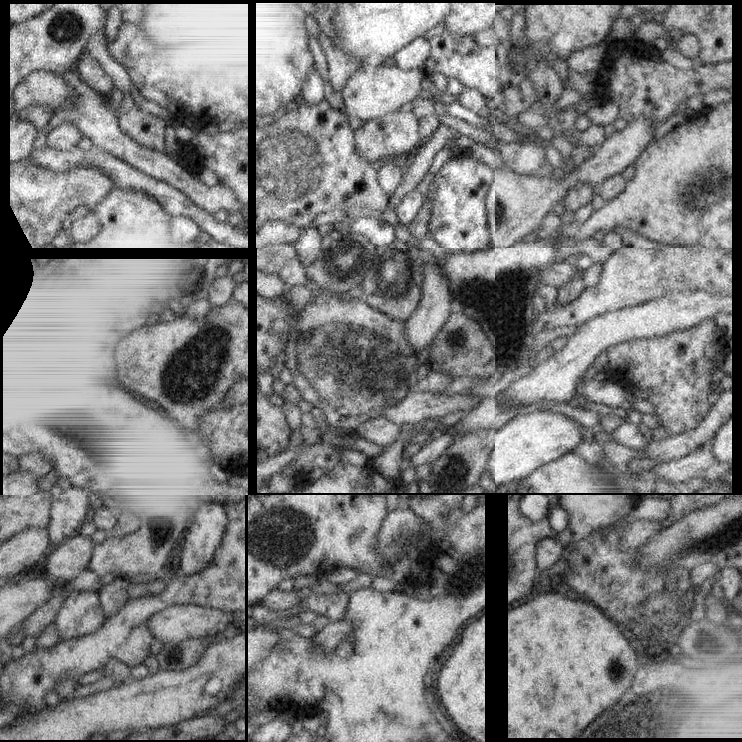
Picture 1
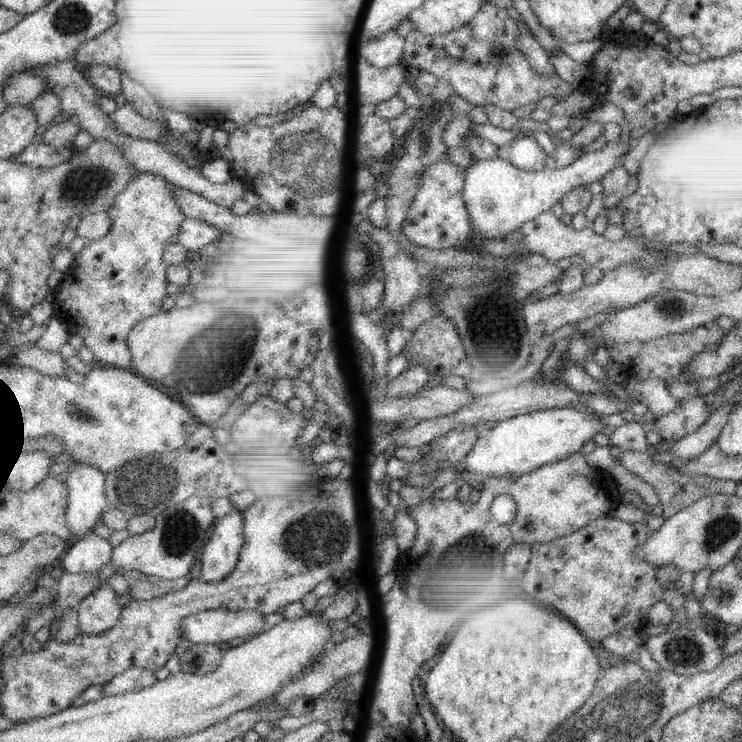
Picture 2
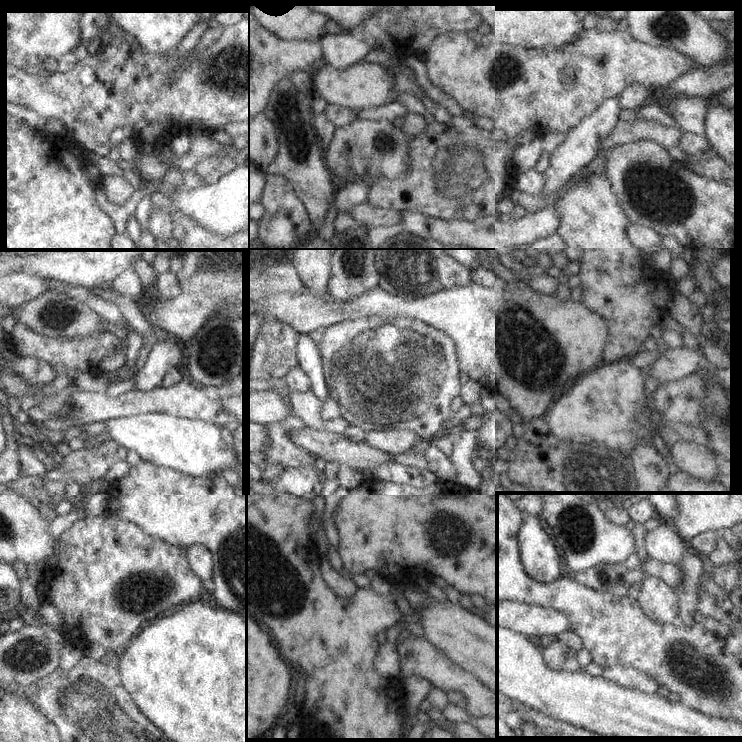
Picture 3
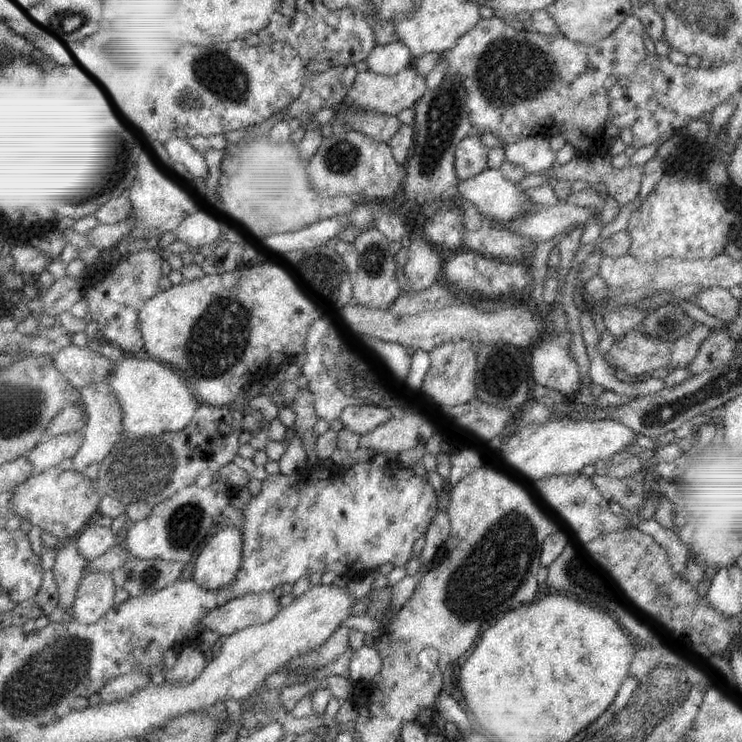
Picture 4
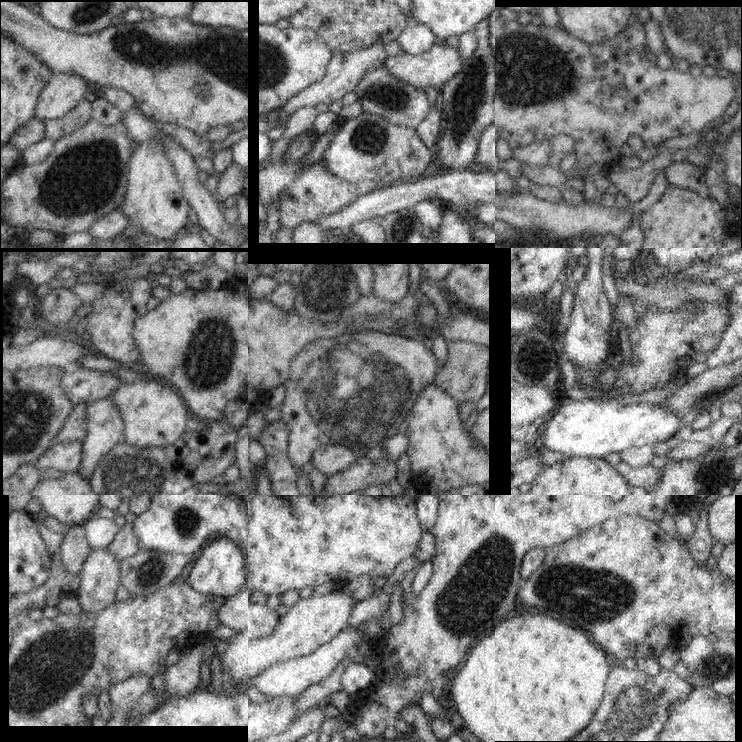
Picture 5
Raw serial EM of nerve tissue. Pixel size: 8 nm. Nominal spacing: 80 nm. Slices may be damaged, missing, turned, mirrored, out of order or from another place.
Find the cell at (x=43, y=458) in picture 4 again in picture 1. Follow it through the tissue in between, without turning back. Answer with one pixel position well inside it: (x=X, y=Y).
(x=14, y=492)

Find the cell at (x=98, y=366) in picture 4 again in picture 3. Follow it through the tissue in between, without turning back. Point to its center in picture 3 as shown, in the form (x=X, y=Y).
(x=673, y=365)

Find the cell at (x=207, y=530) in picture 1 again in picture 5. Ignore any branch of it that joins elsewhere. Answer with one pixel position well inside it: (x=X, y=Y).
(x=220, y=570)

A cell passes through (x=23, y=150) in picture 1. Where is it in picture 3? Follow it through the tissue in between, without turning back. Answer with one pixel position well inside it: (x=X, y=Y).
(x=725, y=132)

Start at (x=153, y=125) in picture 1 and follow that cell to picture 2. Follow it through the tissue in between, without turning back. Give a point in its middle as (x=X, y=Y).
(x=127, y=121)

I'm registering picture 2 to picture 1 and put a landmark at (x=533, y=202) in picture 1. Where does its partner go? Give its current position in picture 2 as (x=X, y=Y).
(x=530, y=197)

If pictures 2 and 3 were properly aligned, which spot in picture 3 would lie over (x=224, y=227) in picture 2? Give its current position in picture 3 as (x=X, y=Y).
(x=529, y=238)

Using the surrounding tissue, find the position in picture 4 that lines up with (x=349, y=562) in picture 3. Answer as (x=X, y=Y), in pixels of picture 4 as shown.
(x=406, y=553)

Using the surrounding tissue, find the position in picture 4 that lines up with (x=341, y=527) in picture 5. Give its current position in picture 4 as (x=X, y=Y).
(x=358, y=509)

